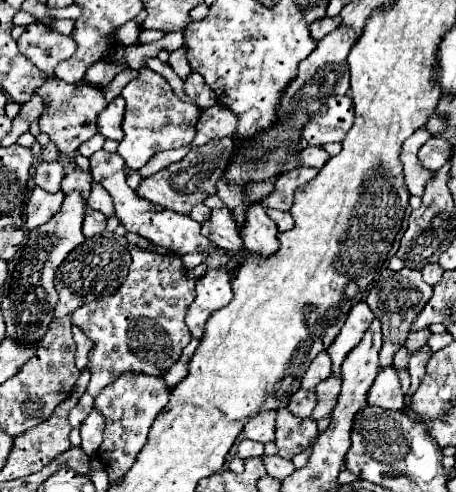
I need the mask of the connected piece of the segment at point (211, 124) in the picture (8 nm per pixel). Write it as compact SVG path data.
M216 104L202 112L202 116L196 124L196 136L190 142L190 146L196 148L196 146L204 146L210 140L230 136L236 132L236 124L238 124L238 118L224 106Z

